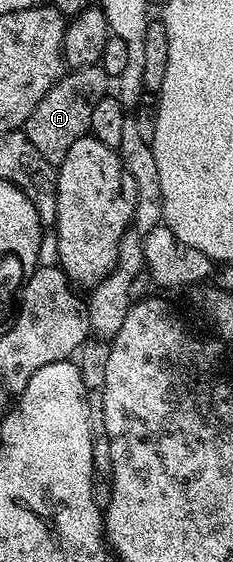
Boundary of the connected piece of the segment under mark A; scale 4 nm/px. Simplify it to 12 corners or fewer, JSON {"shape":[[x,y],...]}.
{"shape":[[102,64],[64,72],[25,132],[58,167],[108,96]]}

